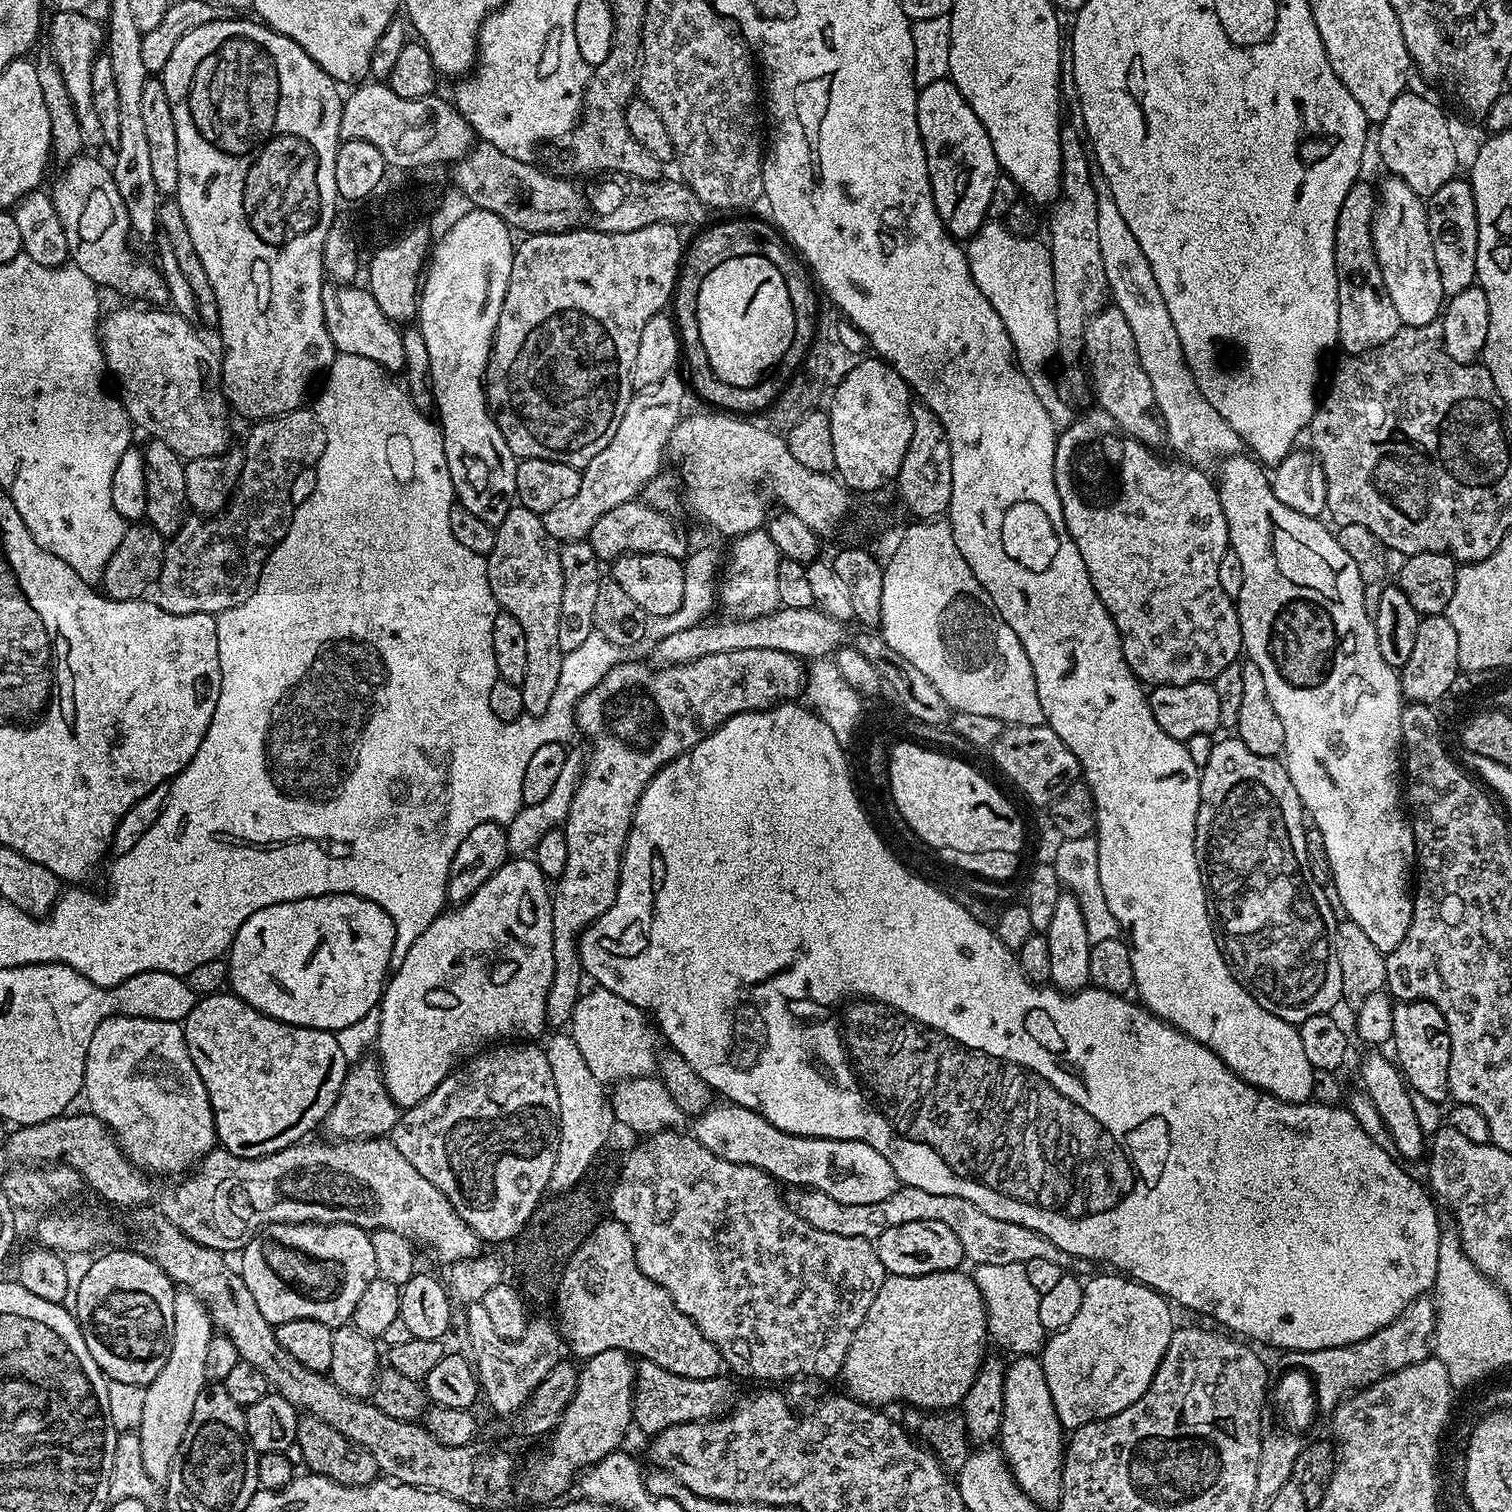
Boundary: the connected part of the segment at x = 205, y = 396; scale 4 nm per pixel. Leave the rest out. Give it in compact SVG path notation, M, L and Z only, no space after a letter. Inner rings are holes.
M136 306L140 308L116 308L112 313L105 315L99 321L98 331L100 333L100 347L104 350L104 363L107 371L116 375L116 380L120 383L121 392L118 392L118 399L128 412L128 418L137 429L145 432L145 437L153 440L166 442L174 454L178 454L180 459L187 462L194 458L206 458L207 456L220 456L223 452L229 451L232 440L232 428L228 425L230 417L230 405L224 399L222 388L222 360L219 355L212 353L212 348L196 333L197 325L187 316L178 315L175 310L161 310L156 306Z

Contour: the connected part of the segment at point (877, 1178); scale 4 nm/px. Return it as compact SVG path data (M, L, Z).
M731 1102L712 1105L703 1115L695 1119L694 1124L696 1124L694 1135L699 1143L720 1158L739 1164L752 1165L762 1169L779 1183L786 1182L792 1184L791 1187L794 1188L807 1188L826 1193L835 1201L844 1202L847 1205L869 1205L885 1201L900 1187L897 1174L894 1173L890 1162L887 1162L885 1156L878 1153L878 1150L864 1142L791 1135L786 1131L778 1130L759 1112L750 1111L746 1107L738 1107L737 1104Z

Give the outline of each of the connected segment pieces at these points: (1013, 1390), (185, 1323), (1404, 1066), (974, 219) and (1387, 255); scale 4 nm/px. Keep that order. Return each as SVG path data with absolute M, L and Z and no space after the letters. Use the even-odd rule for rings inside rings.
M1016 1356L1004 1374L1004 1409L1000 1415L998 1447L1008 1462L1012 1477L1041 1509L1059 1509L1060 1470L1064 1467L1066 1429L1060 1425L1050 1398L1050 1386L1036 1356Z
M177 1291L170 1358L166 1358L166 1366L162 1366L158 1378L144 1388L144 1405L138 1429L142 1466L146 1466L146 1474L150 1474L150 1478L157 1482L167 1481L168 1472L178 1454L178 1446L186 1434L186 1426L190 1426L194 1402L198 1402L198 1394L206 1386L206 1353L213 1334L214 1325L208 1307L192 1292Z
M1401 999L1393 1003L1394 1030L1391 1047L1396 1047L1395 1059L1407 1086L1415 1095L1443 1105L1449 1099L1450 1034L1442 1010L1429 1000ZM1400 1059L1400 1060L1399 1060ZM1445 1100L1445 1101L1444 1101Z
M951 79L923 85L917 91L915 106L918 130L926 150L934 206L949 236L971 238L989 219L987 207L994 194L996 177L1002 172L990 134L986 134L986 126L978 122L978 114L974 114Z
M1391 174L1385 177L1378 184L1378 203L1372 215L1372 241L1382 270L1382 282L1386 282L1386 294L1390 294L1390 302L1394 302L1394 310L1398 310L1403 327L1437 323L1446 297L1438 274L1438 262L1434 262L1428 209L1421 196L1410 190L1402 178Z

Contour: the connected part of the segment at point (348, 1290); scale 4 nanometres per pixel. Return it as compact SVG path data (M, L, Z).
M266 1224L239 1253L238 1271L262 1318L274 1326L294 1318L314 1318L331 1328L351 1321L366 1286L377 1279L371 1235L353 1224Z

